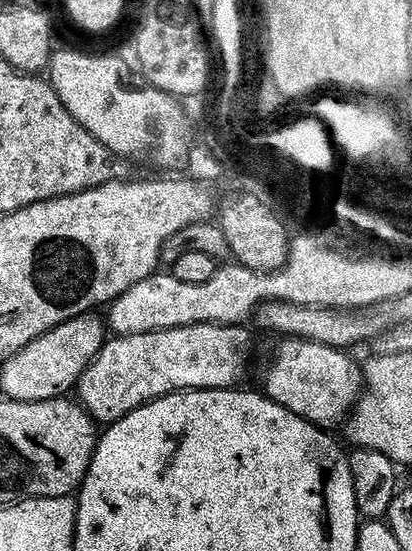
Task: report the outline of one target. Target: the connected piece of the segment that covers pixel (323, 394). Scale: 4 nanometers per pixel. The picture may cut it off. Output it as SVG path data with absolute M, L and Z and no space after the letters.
M283 339L278 343L279 350L267 373L266 396L311 425L318 425L324 431L334 430L334 425L339 420L340 424L355 408L365 388L360 362L355 362L350 352L321 343L298 339Z

